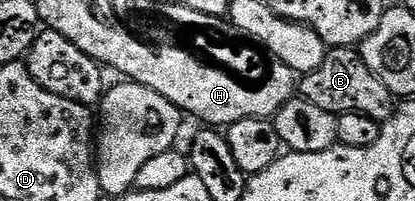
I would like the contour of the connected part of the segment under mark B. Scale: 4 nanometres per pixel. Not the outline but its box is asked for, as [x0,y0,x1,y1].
[300,48,396,122]

